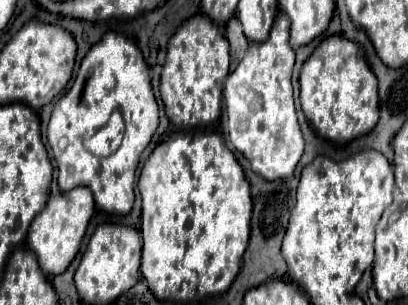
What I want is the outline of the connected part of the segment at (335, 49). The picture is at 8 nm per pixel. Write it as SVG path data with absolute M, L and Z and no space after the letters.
M344 35L322 41L302 67L300 103L316 133L328 141L344 145L370 133L378 123L378 93L364 51Z

